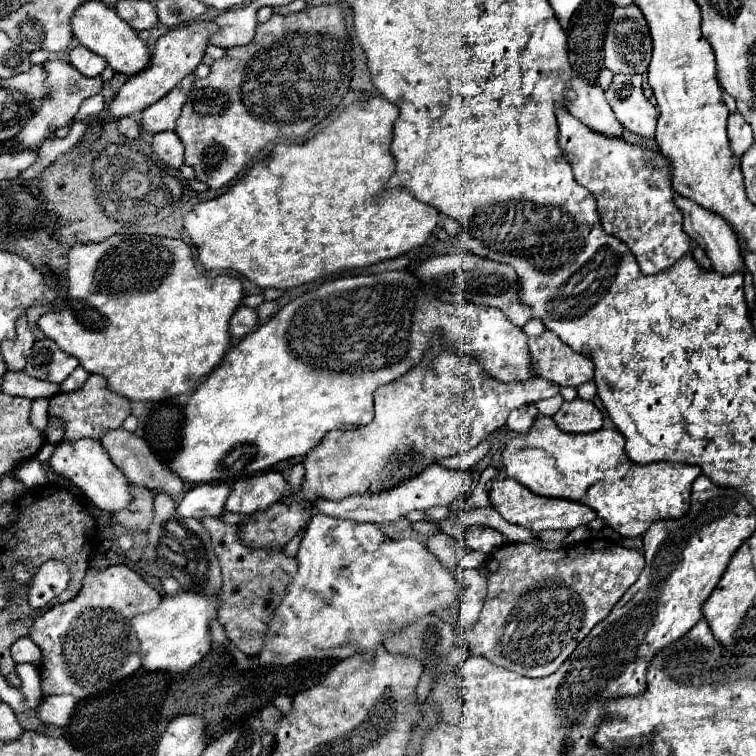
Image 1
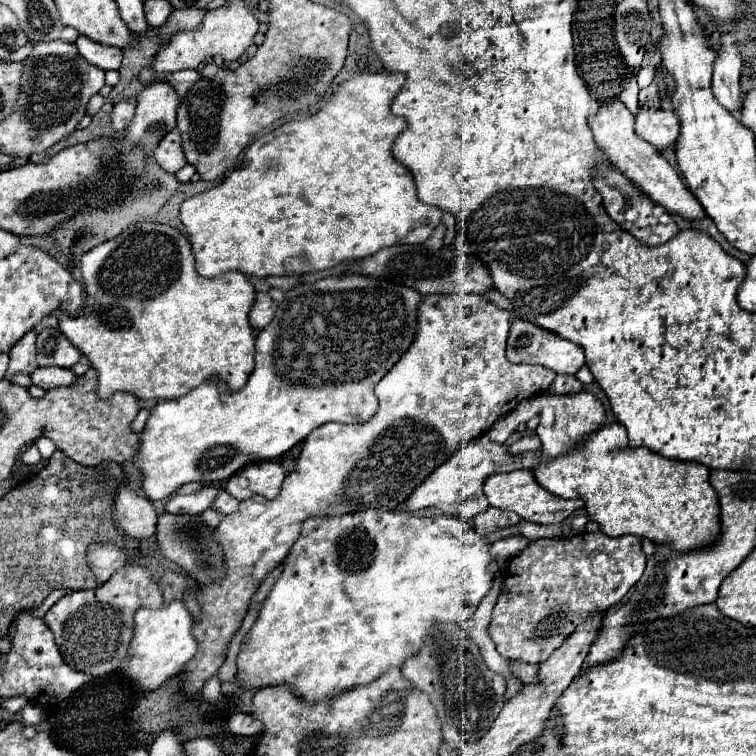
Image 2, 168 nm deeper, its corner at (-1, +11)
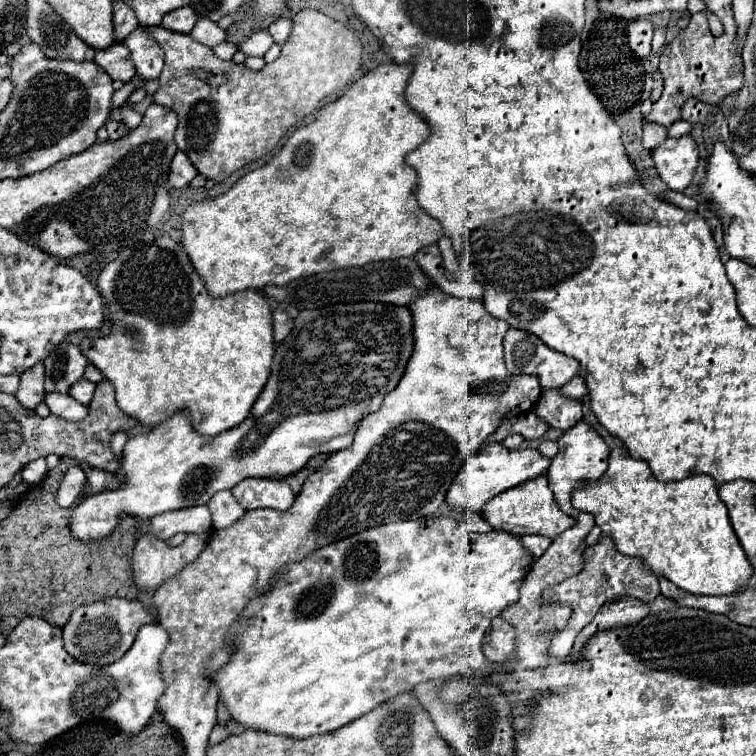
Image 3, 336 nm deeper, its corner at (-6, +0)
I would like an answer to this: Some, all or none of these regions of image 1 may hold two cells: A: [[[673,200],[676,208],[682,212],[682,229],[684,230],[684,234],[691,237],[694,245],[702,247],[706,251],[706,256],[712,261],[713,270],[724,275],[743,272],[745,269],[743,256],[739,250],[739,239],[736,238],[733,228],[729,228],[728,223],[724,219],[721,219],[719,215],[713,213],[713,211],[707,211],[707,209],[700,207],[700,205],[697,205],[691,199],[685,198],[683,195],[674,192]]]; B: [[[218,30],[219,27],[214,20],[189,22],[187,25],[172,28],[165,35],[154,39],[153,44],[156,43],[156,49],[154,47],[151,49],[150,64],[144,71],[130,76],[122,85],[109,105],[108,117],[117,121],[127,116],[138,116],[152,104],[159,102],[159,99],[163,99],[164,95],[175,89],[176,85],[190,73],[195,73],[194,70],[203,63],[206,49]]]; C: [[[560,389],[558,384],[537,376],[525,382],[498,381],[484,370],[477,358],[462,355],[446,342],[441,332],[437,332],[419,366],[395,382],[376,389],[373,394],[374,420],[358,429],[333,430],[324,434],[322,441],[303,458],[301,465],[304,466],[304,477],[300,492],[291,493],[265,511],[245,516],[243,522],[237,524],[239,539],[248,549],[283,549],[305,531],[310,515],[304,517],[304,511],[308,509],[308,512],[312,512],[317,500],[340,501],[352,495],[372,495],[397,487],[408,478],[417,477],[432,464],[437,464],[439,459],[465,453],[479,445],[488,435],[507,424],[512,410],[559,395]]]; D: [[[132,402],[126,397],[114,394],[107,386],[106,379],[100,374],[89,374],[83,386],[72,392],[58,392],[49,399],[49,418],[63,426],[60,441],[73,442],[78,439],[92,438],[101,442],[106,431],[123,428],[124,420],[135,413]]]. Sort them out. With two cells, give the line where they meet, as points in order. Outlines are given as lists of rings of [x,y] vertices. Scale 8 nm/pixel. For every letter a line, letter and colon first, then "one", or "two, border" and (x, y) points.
A: one
B: one
C: one
D: one

